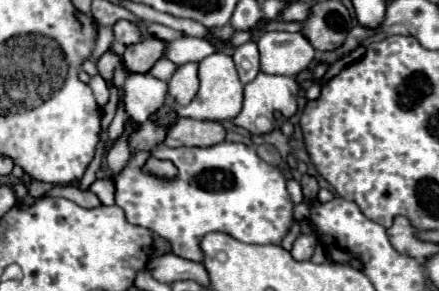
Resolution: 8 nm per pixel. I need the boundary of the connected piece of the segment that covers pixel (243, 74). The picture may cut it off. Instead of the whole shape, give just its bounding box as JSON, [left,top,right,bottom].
[233,41,259,83]

